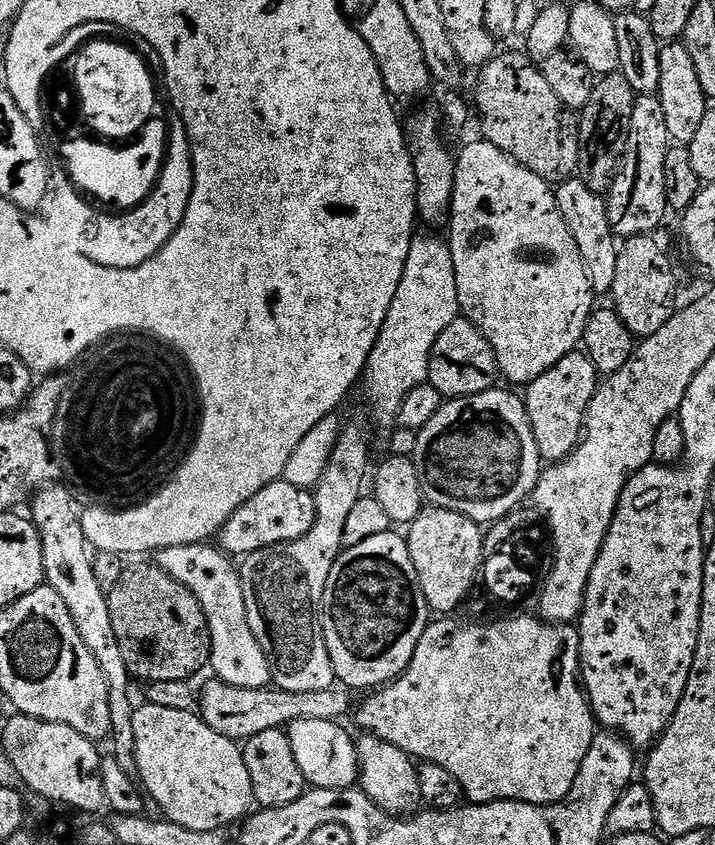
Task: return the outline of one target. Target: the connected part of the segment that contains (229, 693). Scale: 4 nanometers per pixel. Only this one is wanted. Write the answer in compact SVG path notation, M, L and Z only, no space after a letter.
M212 678L200 692L200 708L198 715L218 734L229 736L240 742L254 734L262 734L262 730L284 728L294 720L301 718L318 718L319 720L343 721L344 715L351 713L353 693L343 687L336 686L326 690L313 692L285 692L269 690L267 687L258 689L242 689L238 686L224 684L223 681Z

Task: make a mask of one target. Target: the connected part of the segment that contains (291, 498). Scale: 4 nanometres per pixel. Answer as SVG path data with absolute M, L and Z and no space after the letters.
M281 478L258 490L254 498L234 510L234 514L218 533L218 544L229 557L243 558L263 548L302 538L302 534L306 534L310 526L314 526L315 517L315 495L309 489L291 485Z

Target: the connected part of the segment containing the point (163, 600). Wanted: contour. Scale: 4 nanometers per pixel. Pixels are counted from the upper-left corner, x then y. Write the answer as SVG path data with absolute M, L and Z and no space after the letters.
M155 563L125 567L122 578L112 593L107 595L110 606L110 622L114 622L114 634L122 650L122 658L128 667L129 677L153 680L156 684L168 684L171 680L188 680L209 667L211 658L211 631L207 616L198 598L182 582L157 568Z

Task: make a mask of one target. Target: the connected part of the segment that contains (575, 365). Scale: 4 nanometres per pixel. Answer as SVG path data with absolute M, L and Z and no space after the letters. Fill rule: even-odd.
M584 355L581 360L568 360L568 364L558 361L554 367L528 385L532 396L524 392L522 399L524 407L528 409L528 421L541 461L562 460L576 447L582 436L584 414L588 410L588 403L592 401L594 383L592 384L591 376L596 375L596 368L587 355ZM552 376L556 376L556 380L552 380ZM564 376L568 376L568 380L564 380Z

